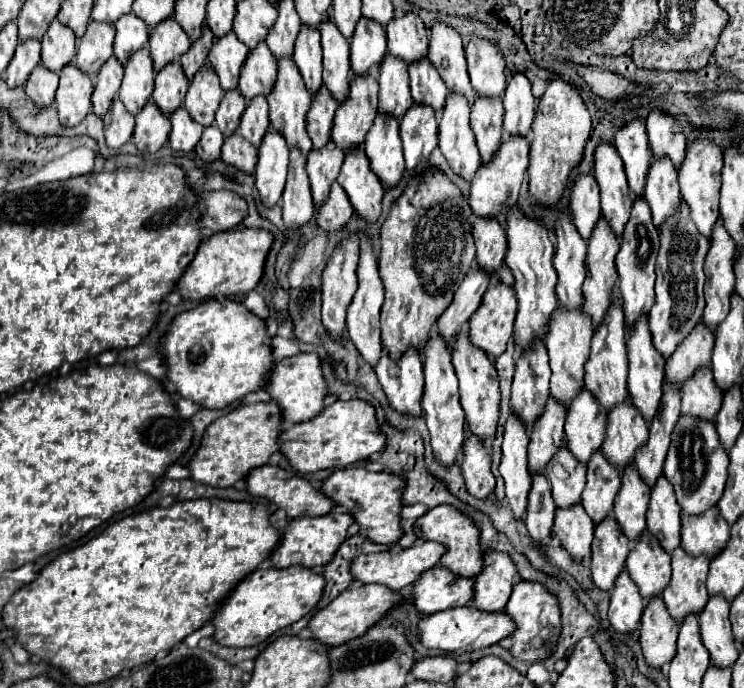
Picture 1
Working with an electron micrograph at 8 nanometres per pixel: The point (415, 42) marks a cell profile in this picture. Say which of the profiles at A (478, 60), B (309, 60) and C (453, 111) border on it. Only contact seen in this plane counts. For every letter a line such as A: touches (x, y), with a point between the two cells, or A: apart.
A: apart
B: apart
C: apart

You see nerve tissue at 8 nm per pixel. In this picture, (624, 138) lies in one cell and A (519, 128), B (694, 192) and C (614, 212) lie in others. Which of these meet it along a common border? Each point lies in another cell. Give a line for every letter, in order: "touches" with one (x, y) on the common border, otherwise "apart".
A: apart
B: apart
C: touches (624, 169)

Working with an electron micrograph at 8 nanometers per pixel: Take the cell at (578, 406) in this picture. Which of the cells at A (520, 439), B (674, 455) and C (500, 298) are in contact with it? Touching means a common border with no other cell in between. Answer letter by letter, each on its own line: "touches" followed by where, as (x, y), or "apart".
A: apart
B: apart
C: apart

